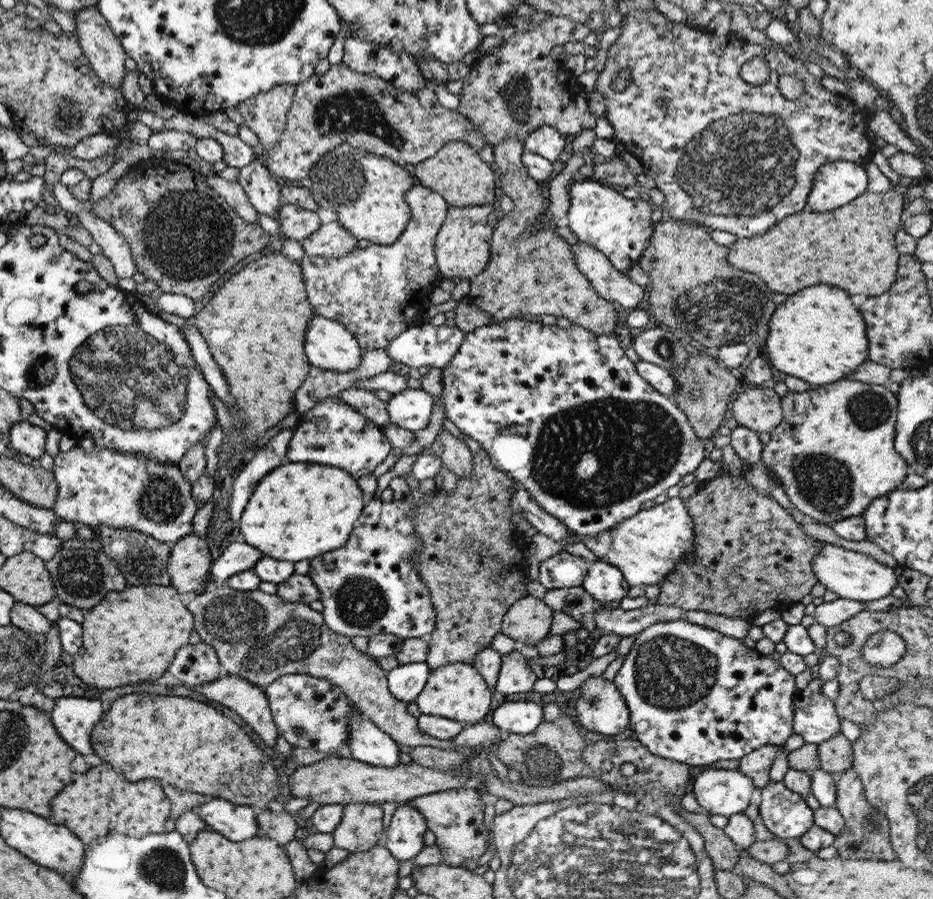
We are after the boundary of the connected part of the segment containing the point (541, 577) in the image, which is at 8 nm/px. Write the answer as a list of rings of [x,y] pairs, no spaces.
[[[562,549],[540,562],[537,582],[546,589],[579,586],[585,576],[587,565],[581,557]]]

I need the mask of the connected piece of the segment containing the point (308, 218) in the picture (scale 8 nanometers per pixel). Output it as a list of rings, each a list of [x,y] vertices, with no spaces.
[[[291,204],[280,205],[276,218],[279,221],[280,233],[299,242],[314,233],[321,224],[317,213]]]

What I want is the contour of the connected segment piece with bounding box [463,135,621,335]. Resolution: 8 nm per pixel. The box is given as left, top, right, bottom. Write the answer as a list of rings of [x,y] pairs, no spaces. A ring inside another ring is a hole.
[[[515,135],[500,140],[492,146],[493,158],[501,172],[498,190],[507,195],[513,202],[513,209],[507,214],[501,214],[499,221],[494,226],[491,242],[490,257],[484,269],[475,276],[468,279],[469,292],[463,299],[468,305],[477,306],[481,310],[488,312],[492,320],[515,320],[523,314],[551,314],[556,319],[566,318],[570,323],[577,324],[581,328],[587,329],[597,335],[610,335],[619,327],[621,315],[618,307],[612,302],[600,297],[591,288],[590,282],[583,276],[582,272],[575,266],[570,246],[560,236],[554,233],[553,229],[545,229],[541,233],[535,233],[530,237],[518,239],[519,234],[525,230],[533,230],[537,226],[539,217],[546,211],[548,200],[543,198],[541,184],[537,184],[525,170],[520,156],[523,151],[522,140]]]

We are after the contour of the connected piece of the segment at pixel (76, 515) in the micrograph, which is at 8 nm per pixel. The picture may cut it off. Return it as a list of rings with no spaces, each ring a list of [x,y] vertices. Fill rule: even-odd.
[[[75,445],[67,452],[58,452],[50,470],[58,486],[56,501],[51,508],[57,520],[71,521],[87,527],[97,525],[127,528],[168,543],[192,534],[193,516],[200,504],[191,499],[191,484],[181,476],[178,465],[157,465],[151,459],[134,456],[133,453],[119,453],[105,447],[93,446],[90,452],[85,453]]]

